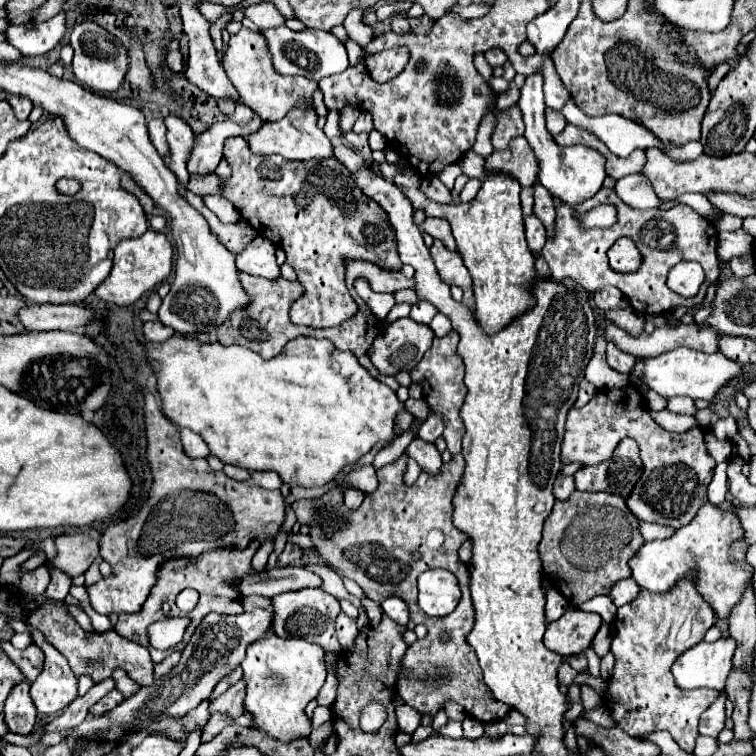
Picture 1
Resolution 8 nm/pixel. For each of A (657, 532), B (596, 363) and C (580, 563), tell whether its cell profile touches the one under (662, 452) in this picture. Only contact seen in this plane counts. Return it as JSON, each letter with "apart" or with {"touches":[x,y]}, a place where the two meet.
{"A":{"touches":[657,523]},"B":{"touches":[613,388]},"C":{"touches":[630,511]}}

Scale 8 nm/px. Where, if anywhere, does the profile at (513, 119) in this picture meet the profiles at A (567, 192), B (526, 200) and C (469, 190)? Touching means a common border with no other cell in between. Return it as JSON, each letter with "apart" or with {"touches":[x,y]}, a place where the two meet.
{"A":{"touches":[522,118]},"B":"apart","C":"apart"}

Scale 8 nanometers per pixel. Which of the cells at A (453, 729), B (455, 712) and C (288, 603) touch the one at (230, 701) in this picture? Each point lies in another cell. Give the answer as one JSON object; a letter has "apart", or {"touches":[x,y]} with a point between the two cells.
{"A":"apart","B":"apart","C":"apart"}

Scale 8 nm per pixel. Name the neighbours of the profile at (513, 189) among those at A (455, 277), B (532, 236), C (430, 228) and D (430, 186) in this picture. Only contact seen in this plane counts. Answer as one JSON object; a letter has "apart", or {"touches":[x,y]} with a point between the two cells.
{"A":{"touches":[466,267]},"B":{"touches":[525,238]},"C":{"touches":[450,226]},"D":{"touches":[425,194]}}

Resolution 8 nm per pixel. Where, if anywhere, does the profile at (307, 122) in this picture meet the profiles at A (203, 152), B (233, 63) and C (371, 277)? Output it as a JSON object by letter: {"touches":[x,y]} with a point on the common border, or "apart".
{"A":{"touches":[255,131]},"B":{"touches":[283,116]},"C":"apart"}

